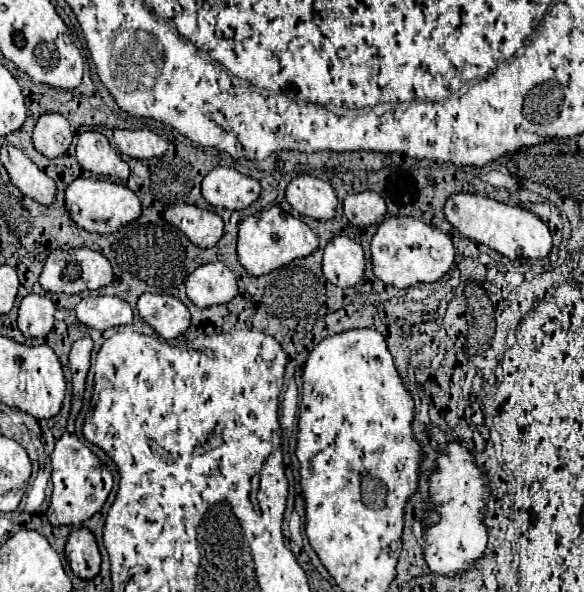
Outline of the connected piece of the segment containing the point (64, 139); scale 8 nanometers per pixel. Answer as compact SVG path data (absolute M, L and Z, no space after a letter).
M42 114L34 126L32 142L34 148L46 158L62 156L72 142L68 120L62 114Z

